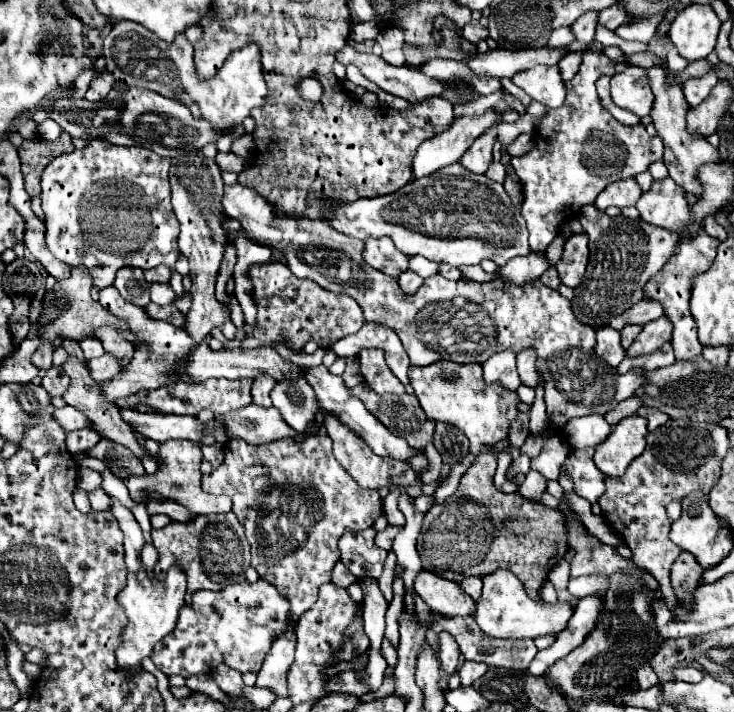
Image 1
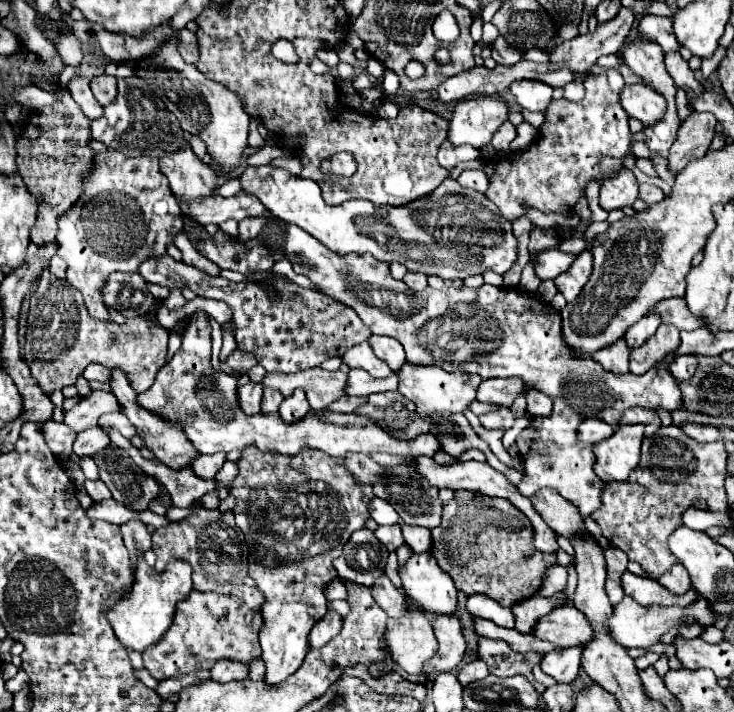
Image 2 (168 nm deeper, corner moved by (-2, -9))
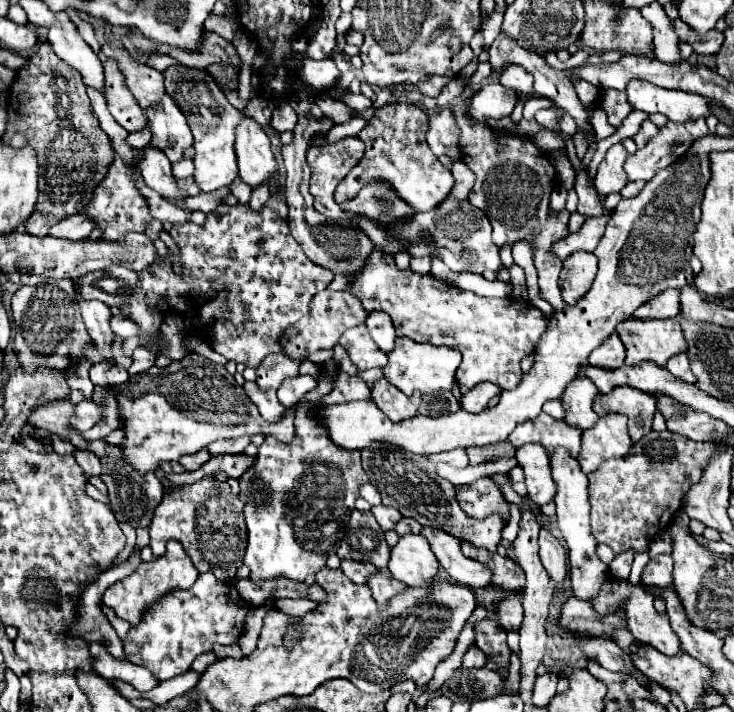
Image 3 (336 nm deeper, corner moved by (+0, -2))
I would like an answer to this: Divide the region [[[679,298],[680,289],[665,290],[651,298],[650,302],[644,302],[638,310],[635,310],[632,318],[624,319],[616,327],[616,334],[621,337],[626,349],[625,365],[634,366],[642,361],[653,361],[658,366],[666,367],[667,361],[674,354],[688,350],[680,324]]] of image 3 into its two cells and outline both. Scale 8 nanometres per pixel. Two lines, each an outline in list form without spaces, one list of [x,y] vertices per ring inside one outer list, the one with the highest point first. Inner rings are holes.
[[[668,289],[651,298],[650,302],[644,302],[638,310],[632,314],[633,318],[646,320],[666,320],[680,315],[680,289]]]
[[[628,318],[616,327],[616,334],[621,337],[624,349],[626,349],[625,365],[634,366],[642,361],[653,361],[658,366],[666,367],[667,361],[674,354],[680,354],[688,350],[687,341],[685,341],[681,318],[670,318],[660,320],[646,320]]]

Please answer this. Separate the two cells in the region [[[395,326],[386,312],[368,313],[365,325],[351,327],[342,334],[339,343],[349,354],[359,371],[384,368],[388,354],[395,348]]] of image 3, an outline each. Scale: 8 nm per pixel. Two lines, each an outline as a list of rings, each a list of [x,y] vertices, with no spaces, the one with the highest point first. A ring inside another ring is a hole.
[[[383,311],[370,312],[365,325],[368,334],[379,350],[387,355],[390,354],[390,351],[395,348],[396,338],[398,338],[391,317]]]
[[[366,325],[354,326],[342,334],[339,343],[349,354],[351,362],[359,371],[384,368],[388,355],[381,352],[368,334]]]

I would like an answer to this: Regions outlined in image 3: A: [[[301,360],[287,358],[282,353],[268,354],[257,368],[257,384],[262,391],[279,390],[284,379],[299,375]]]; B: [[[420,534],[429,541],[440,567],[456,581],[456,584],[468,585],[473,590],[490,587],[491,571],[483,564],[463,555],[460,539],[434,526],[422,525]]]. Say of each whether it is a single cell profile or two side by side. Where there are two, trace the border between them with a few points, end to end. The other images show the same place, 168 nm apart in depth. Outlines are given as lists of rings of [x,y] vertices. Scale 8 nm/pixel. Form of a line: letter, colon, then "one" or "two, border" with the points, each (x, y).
A: one
B: one

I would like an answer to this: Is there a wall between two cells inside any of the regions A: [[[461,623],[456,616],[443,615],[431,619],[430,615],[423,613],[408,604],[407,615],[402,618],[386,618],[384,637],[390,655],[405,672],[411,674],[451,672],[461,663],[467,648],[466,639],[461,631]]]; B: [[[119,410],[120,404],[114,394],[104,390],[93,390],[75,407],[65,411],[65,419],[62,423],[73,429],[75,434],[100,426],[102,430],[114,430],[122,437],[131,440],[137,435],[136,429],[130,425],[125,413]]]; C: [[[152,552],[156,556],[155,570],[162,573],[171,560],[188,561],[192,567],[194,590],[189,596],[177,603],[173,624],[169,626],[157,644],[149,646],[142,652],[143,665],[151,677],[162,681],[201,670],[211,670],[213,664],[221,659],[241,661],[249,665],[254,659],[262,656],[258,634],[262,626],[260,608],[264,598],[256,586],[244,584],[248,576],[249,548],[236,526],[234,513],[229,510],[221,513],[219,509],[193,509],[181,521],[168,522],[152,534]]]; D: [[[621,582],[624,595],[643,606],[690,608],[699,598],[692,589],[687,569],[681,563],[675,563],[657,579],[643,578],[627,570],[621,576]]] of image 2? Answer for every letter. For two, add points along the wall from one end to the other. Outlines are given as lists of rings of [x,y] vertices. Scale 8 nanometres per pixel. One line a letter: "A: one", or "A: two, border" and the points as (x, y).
A: two, border (432, 619), (431, 627), (437, 648), (433, 656), (421, 667), (422, 673)
B: two, border (118, 411), (104, 412), (97, 419), (98, 425)
C: two, border (243, 584), (230, 589), (226, 593), (215, 590), (194, 590)
D: two, border (656, 579), (658, 584), (673, 593), (681, 594), (691, 589)

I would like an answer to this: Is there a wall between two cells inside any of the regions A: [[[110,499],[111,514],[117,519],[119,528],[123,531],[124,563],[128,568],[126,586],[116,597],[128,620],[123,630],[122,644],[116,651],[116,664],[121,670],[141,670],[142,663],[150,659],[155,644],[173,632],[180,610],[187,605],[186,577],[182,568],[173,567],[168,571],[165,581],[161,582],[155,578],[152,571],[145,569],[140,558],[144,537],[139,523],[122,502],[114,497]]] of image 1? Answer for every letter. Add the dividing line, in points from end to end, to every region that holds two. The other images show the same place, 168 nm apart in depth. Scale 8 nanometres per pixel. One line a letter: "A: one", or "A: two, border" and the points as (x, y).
A: one

